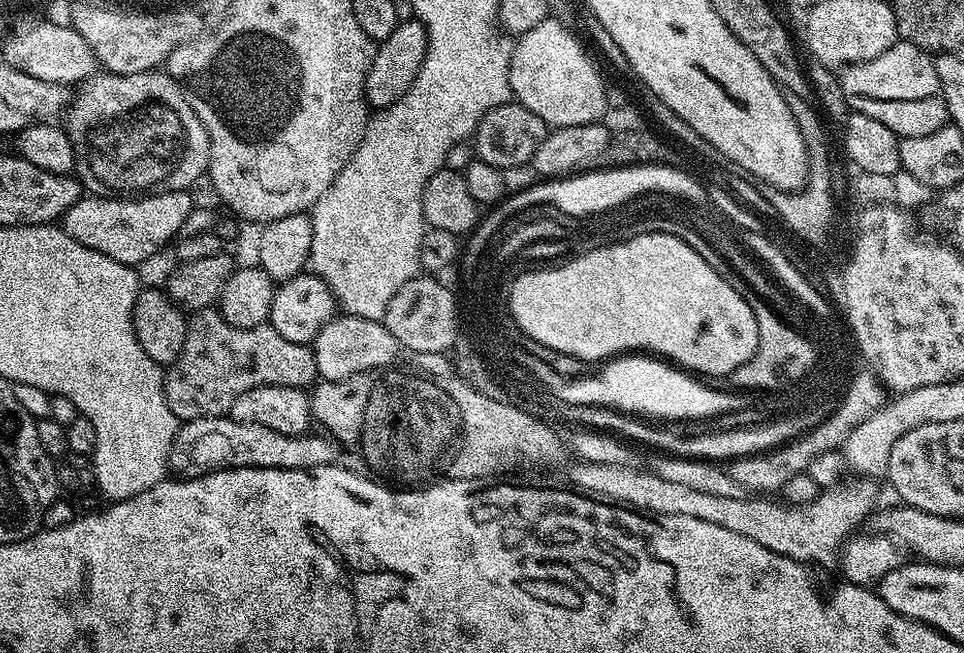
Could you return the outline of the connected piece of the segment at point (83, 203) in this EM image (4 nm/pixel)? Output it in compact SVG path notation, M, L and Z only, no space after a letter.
M188 190L139 198L84 194L74 206L70 206L70 210L66 210L62 227L74 242L82 242L82 246L90 246L90 250L114 258L114 262L141 266L180 236L182 222L186 222L194 207L192 194Z

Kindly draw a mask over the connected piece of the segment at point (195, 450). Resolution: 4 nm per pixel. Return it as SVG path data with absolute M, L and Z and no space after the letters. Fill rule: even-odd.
M207 416L197 420L185 420L176 431L176 437L168 459L169 469L177 477L193 480L211 472L227 468L295 468L314 469L327 464L335 465L338 448L327 435L287 436L270 430L270 426L244 424L228 416Z

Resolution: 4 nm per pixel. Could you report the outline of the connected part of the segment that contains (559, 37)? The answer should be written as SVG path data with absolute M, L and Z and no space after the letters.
M555 18L539 22L515 41L510 62L510 86L515 103L526 106L526 110L534 110L534 114L538 114L538 118L542 118L552 128L598 124L609 111L604 93L606 80L600 77L599 70L584 53L579 38L568 27L567 23Z

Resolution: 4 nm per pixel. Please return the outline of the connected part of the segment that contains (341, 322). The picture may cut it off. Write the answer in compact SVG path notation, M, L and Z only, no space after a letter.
M337 314L329 324L322 326L311 349L316 356L316 371L320 380L345 380L359 372L389 367L398 353L396 339L390 330L386 330L383 322L347 314Z

